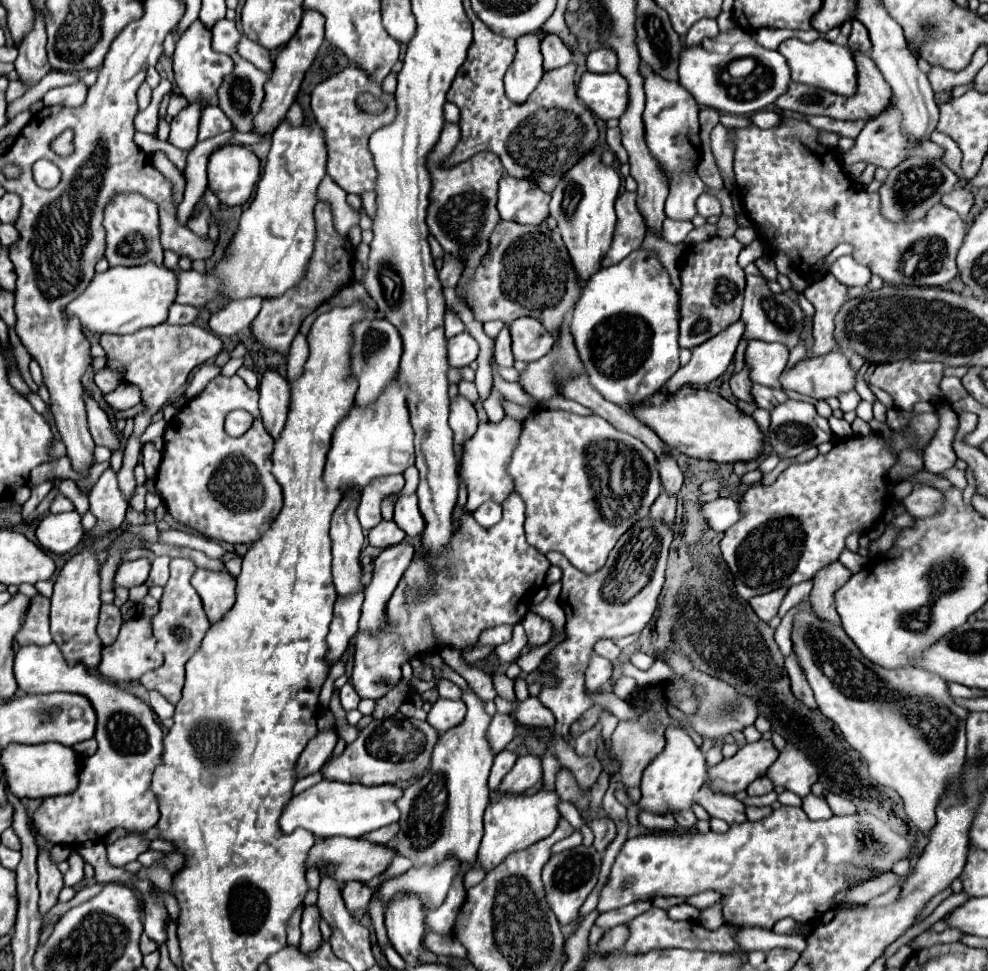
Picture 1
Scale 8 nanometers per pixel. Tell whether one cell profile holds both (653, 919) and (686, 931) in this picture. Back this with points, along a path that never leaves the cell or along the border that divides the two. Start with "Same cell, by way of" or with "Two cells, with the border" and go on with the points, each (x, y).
Same cell, by way of (676, 932)

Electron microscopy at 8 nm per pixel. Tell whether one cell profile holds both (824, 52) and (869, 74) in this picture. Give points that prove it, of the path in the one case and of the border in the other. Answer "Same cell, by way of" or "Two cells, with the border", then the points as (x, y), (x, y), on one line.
Two cells, with the border (791, 81), (807, 84), (809, 87), (833, 92), (840, 96), (855, 96), (857, 92), (858, 69), (854, 54)

